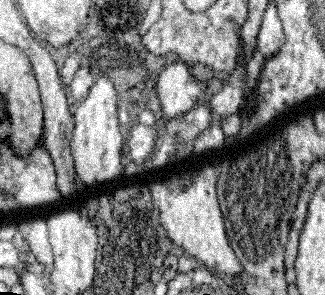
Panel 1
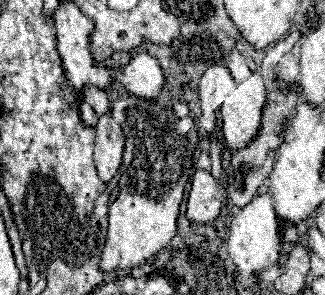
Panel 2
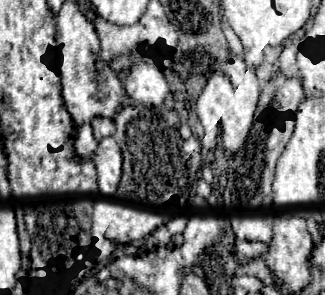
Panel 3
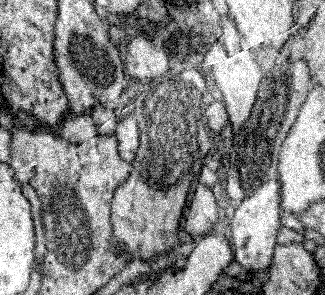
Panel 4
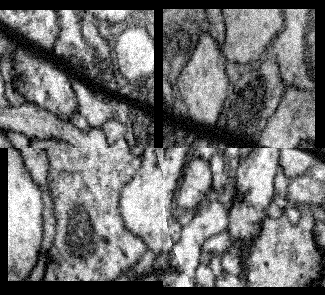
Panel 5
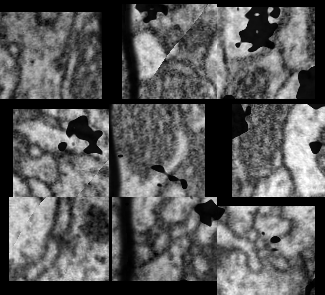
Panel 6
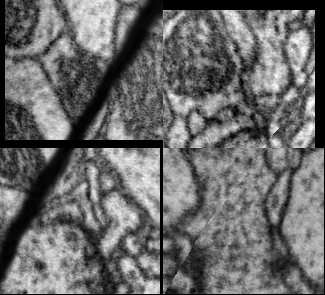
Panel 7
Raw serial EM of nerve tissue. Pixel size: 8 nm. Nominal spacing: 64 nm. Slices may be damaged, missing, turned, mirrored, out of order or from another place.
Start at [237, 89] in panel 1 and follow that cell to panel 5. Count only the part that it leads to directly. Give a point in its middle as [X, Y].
[114, 131]

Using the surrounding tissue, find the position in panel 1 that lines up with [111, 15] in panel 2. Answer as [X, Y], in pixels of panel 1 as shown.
[207, 19]

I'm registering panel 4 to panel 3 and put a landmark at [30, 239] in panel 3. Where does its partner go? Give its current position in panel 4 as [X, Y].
[47, 245]

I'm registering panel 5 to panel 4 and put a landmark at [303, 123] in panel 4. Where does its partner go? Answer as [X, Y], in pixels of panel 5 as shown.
[270, 138]

